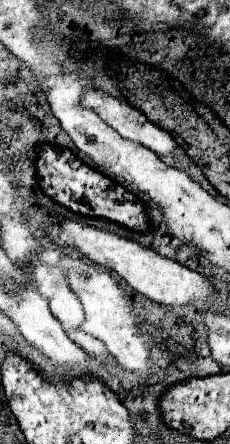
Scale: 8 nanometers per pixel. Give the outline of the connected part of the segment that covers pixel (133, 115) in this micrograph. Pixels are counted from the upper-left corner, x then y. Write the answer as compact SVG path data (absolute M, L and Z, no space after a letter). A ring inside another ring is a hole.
M99 88L85 90L81 106L97 112L103 118L103 122L113 126L123 138L139 142L139 144L155 150L159 156L171 154L173 148L177 146L175 140L171 138L171 134L167 134L165 130L161 130L159 126L149 122L141 110L133 108L125 100L105 94Z

